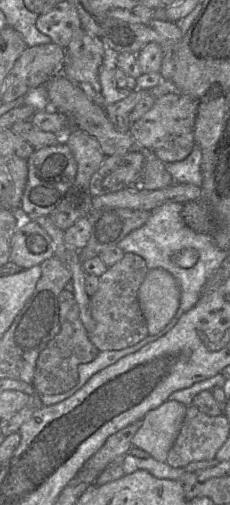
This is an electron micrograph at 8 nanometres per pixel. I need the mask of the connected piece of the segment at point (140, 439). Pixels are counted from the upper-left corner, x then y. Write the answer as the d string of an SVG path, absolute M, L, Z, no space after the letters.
M165 401L157 408L149 411L140 421L140 427L132 438L132 447L145 451L151 458L166 462L186 414L186 406L177 401Z

